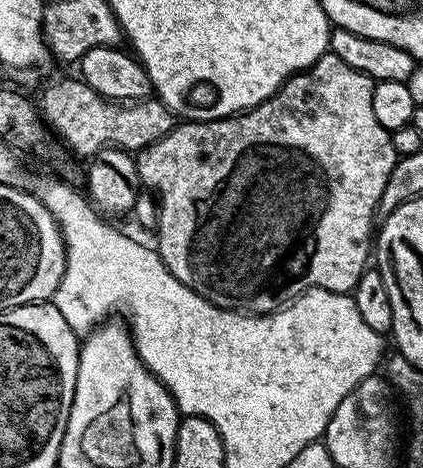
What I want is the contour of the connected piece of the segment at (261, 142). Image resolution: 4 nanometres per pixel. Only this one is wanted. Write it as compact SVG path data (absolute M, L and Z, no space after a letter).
M327 51L316 64L289 77L269 99L247 109L245 113L236 113L233 117L215 121L182 121L156 143L137 150L139 179L157 200L159 223L156 248L168 271L172 271L172 275L176 275L184 287L196 291L206 301L219 305L221 309L236 309L255 315L274 313L310 289L327 289L333 293L354 291L358 280L368 268L366 260L370 253L372 257L372 234L376 229L374 216L379 216L384 189L388 187L388 179L399 159L390 138L391 130L380 127L376 120L376 110L372 108L375 84L368 74L356 71L356 67L348 67L340 55Z

